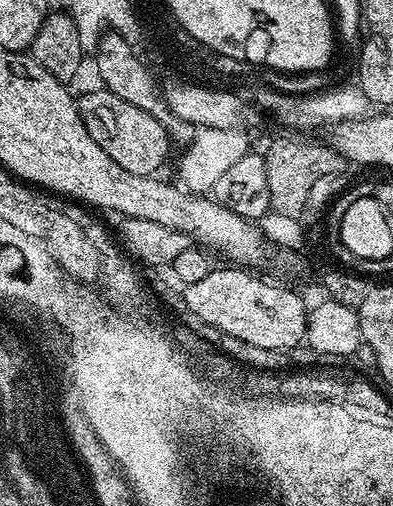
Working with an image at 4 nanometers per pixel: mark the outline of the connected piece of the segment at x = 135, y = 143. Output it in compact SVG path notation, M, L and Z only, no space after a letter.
M103 89L88 91L84 96L79 96L78 106L90 137L94 137L94 141L102 145L102 149L106 149L106 153L110 153L110 157L118 161L122 169L126 169L126 173L155 176L159 172L156 170L163 165L168 155L170 136L157 119L150 117L150 113Z

